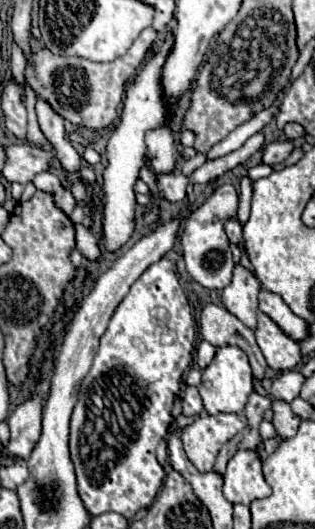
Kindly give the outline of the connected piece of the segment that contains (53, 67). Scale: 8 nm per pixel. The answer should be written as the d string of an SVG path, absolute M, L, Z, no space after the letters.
M147 27L135 39L131 49L123 57L117 57L111 63L93 63L87 59L65 59L43 49L37 55L33 55L33 61L27 65L25 75L29 85L35 89L35 93L43 97L47 103L51 103L51 107L63 119L69 119L75 125L85 125L89 129L103 129L117 119L117 109L125 93L125 83L137 73L137 69L145 59L145 53L155 43L155 39L157 39L157 31Z

